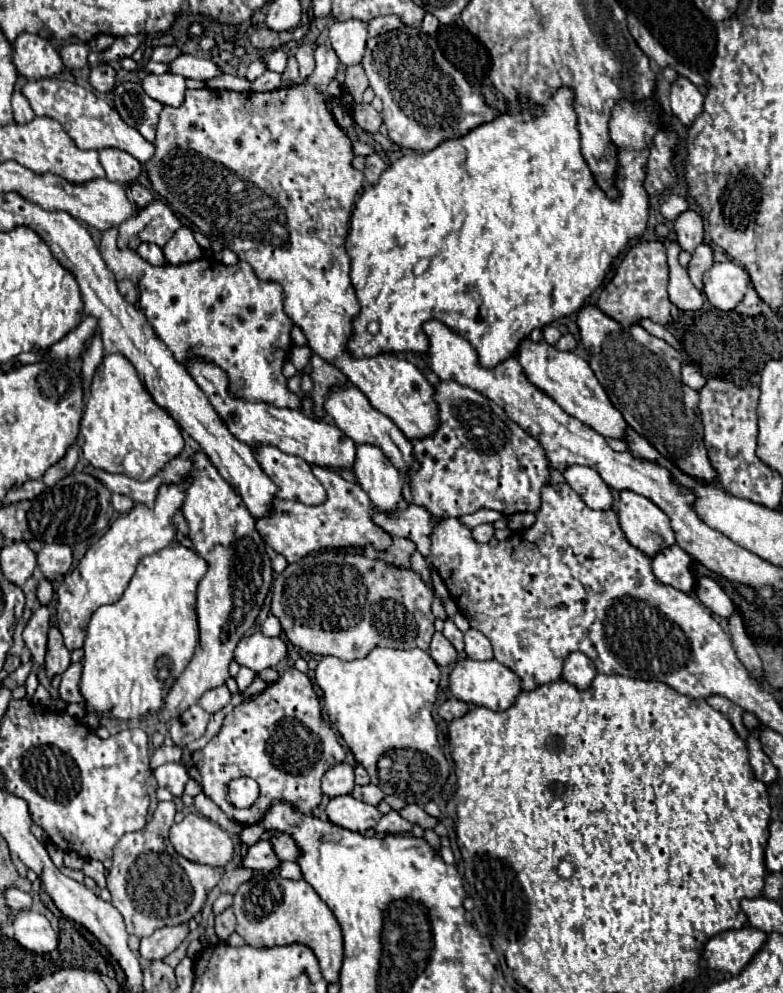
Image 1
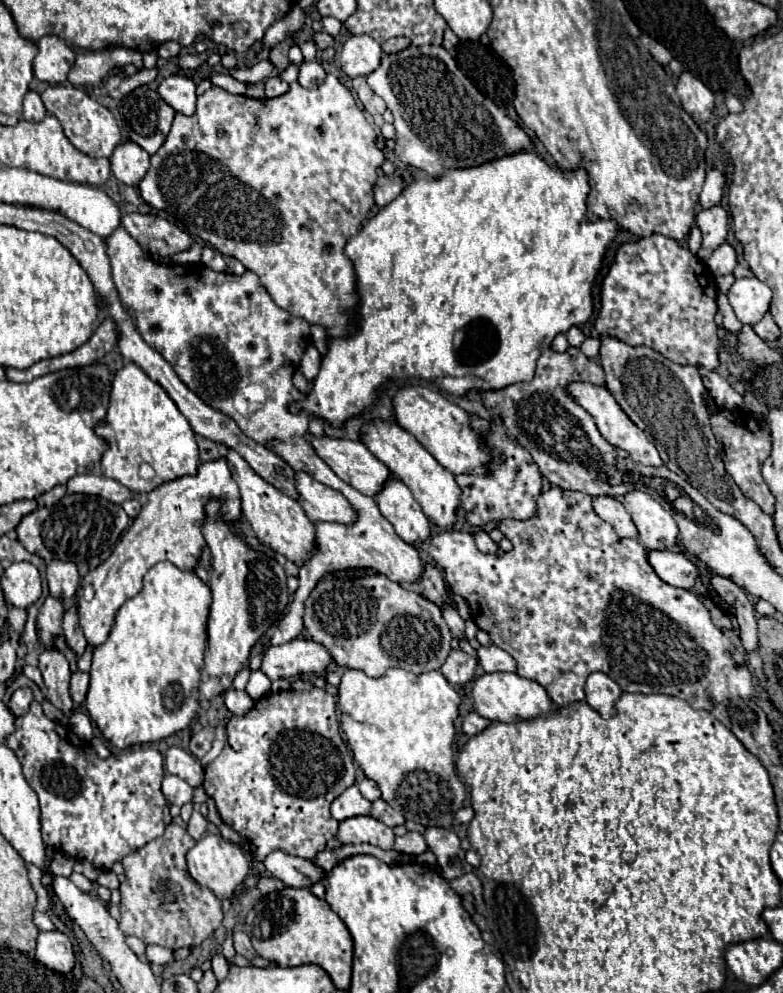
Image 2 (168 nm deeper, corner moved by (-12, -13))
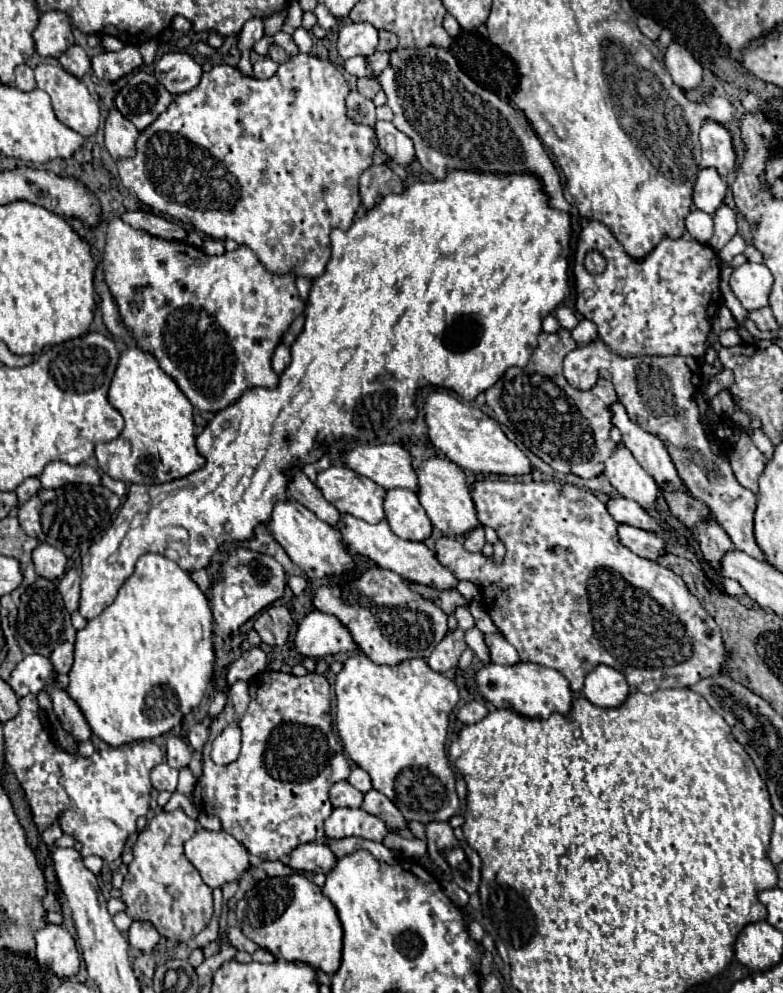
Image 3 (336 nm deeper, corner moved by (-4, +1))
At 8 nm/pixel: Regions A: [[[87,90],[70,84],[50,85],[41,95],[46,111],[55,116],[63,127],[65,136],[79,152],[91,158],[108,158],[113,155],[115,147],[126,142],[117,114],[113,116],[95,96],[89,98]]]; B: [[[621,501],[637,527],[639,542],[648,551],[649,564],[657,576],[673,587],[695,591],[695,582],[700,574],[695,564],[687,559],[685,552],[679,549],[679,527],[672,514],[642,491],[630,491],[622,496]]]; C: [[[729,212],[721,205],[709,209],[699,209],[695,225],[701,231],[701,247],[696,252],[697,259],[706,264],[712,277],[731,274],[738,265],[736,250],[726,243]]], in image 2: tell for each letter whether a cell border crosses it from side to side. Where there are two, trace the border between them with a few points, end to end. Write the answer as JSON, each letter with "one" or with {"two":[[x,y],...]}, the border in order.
{"A":"one","B":{"two":[[679,549],[654,549],[648,552]]},"C":{"two":[[725,243],[721,243],[712,252],[706,265]]}}

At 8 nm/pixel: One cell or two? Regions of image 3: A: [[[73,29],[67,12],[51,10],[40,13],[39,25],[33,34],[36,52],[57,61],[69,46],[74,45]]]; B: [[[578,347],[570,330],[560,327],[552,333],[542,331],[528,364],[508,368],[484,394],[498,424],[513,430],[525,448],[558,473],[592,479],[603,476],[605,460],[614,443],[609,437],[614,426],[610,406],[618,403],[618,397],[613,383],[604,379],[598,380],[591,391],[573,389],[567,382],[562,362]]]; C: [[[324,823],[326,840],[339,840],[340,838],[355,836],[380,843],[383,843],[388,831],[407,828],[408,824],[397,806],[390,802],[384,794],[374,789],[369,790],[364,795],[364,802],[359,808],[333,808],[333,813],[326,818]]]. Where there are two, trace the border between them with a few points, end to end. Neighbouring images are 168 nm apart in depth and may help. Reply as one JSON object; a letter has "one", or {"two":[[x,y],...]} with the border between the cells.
{"A":"one","B":"one","C":{"two":[[359,807],[372,815],[380,817],[388,830]]}}

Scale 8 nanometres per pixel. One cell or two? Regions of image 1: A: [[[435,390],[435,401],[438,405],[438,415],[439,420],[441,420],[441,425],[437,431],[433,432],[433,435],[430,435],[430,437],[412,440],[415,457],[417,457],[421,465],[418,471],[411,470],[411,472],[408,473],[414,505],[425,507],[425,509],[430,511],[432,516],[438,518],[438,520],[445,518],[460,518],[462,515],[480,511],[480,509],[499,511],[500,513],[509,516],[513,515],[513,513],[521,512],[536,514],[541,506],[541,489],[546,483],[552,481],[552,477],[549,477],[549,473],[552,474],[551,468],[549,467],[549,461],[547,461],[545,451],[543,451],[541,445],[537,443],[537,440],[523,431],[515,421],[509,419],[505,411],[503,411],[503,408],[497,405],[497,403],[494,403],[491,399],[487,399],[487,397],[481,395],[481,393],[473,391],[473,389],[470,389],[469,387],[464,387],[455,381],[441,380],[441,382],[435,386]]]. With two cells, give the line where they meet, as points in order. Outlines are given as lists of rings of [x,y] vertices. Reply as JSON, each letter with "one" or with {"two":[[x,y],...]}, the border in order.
{"A":"one"}

